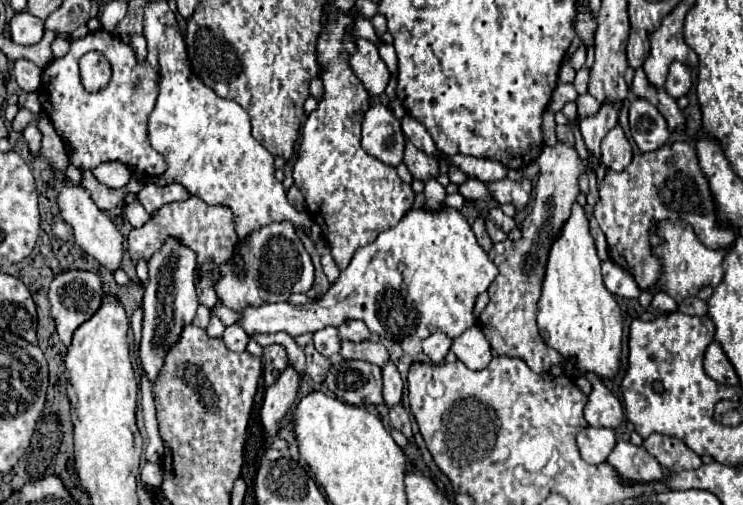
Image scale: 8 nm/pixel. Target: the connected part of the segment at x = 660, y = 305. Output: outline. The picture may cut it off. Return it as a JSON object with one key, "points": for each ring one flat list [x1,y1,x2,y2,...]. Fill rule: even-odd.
{"points":[[659,292,659,294,655,294,655,298,653,298,651,306,653,306,653,310,657,310,657,312,663,312,663,314,677,312,677,304,675,304,675,300,673,300,671,296,667,296,665,292]]}

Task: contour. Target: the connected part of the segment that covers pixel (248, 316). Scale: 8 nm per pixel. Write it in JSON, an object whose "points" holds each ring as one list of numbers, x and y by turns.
{"points":[[441,206,439,210,429,210,429,208,417,208,417,210,411,210,411,212,407,212,403,218,401,218,401,222,397,224,397,226,393,226,393,228,389,228,389,230,385,230,385,232,381,232,379,236,377,236,377,240,375,242,371,242,371,244,367,244,367,246,363,246,363,248,359,248,357,252,355,252,355,256,353,256,353,260,351,260,351,264,345,268,345,270,341,270,341,276,337,278,337,282,327,290,327,294,319,300,319,302,307,302,305,306,293,306,293,304,287,304,287,302,279,302,279,304,261,304,261,306,245,306,239,314,241,314,241,320,237,322,249,336,255,336,255,334,275,334,275,332,287,332,289,336,301,336,301,334,307,334,307,332,317,332,317,330,323,330,323,328,327,328,327,326,339,326,343,320,347,320,347,318,351,318,351,320,363,320,365,324,367,324,367,328,375,334,375,336,379,336,379,338,387,338,387,340,395,340,395,342,403,342,403,340,407,340,407,338,413,338,413,336,417,336,417,338,421,338,421,340,425,340,425,338,429,338,431,334,435,334,435,332,445,332,447,336,453,336,453,338,457,338,457,336,461,336,467,328,471,328,471,326,475,326,477,324,477,316,475,316,475,312,473,312,473,306,475,306,475,300,477,300,477,296,479,294,483,294,487,288,489,288,489,284,495,280,495,276,497,276,497,266,489,260,489,256,487,256,487,252,477,244,477,238,475,238,475,234,473,234,473,230,471,230,471,226,467,224,467,220,461,216,461,212,457,212,457,210,453,210,453,208,449,208,449,206]]}

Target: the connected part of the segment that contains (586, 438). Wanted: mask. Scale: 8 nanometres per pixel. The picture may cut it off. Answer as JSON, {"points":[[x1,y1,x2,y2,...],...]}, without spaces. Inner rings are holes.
{"points":[[585,426,577,434,577,446,581,458,589,464,601,464,607,460,609,452,615,446,615,430,613,428,593,428]]}

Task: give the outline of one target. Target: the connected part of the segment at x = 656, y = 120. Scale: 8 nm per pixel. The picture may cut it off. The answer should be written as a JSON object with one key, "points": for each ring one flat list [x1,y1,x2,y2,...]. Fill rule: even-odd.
{"points":[[635,98,629,106,631,136,641,152,659,150,669,142,669,128,661,112,645,98]]}

